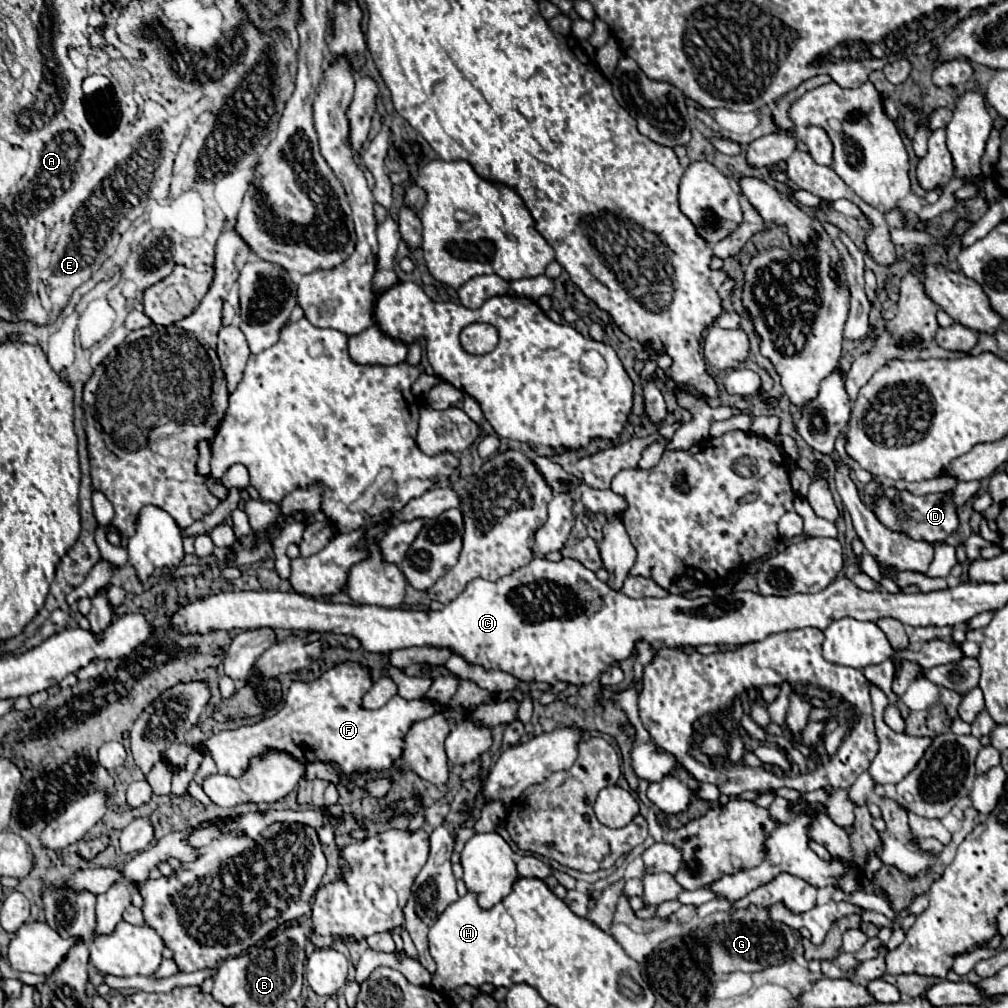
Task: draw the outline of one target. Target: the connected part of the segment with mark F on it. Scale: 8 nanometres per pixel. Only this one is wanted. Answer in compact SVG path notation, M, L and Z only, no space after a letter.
M352 661L336 663L310 683L294 681L288 687L284 707L274 717L262 719L254 725L238 727L234 731L220 731L208 737L202 745L170 743L162 751L162 759L178 769L184 769L192 751L206 749L220 775L242 777L248 771L252 757L260 757L268 751L284 751L300 763L310 763L316 759L324 763L336 763L346 777L360 775L364 771L386 771L396 759L402 757L404 737L412 723L446 711L446 707L436 701L432 703L426 697L408 701L400 695L394 695L382 709L370 711L362 707L362 697L370 687L372 675L368 667Z

